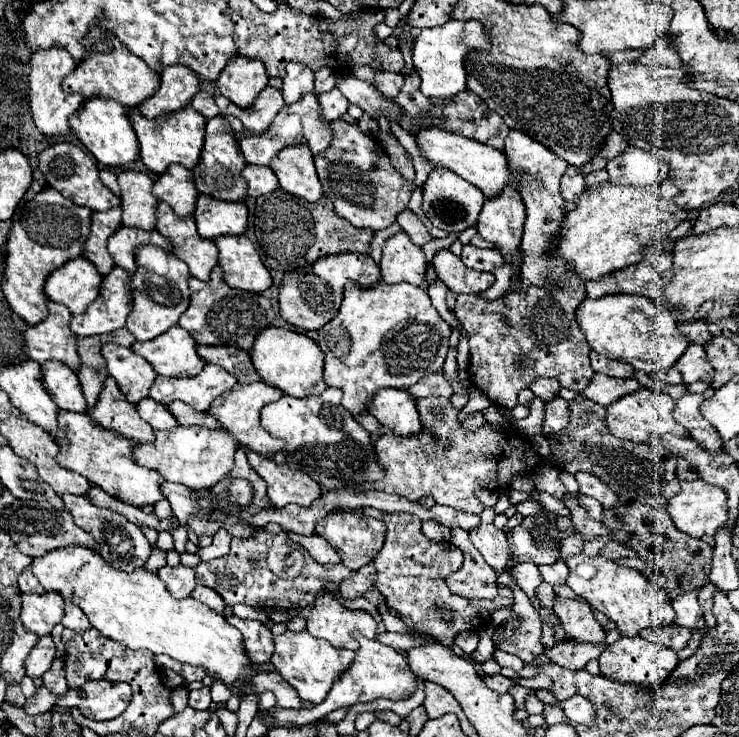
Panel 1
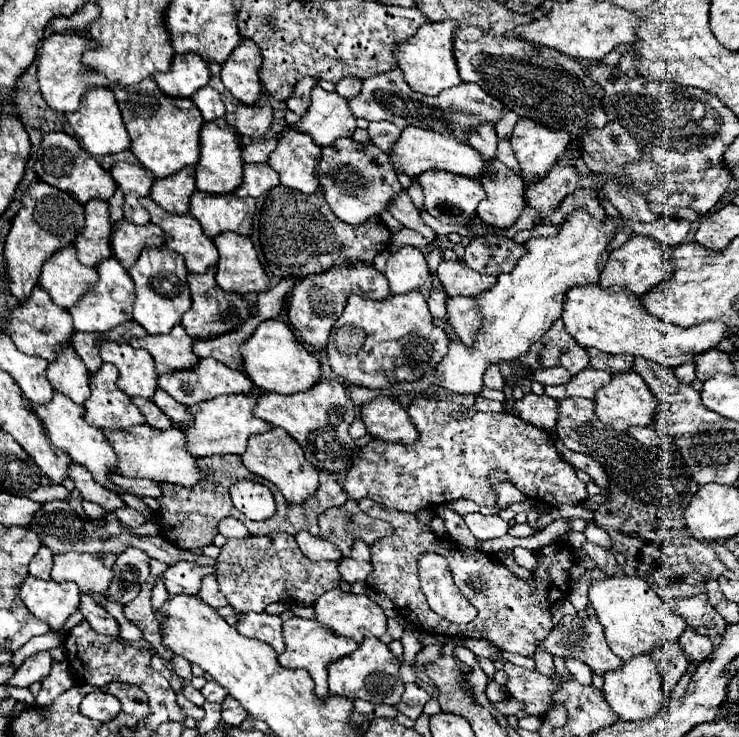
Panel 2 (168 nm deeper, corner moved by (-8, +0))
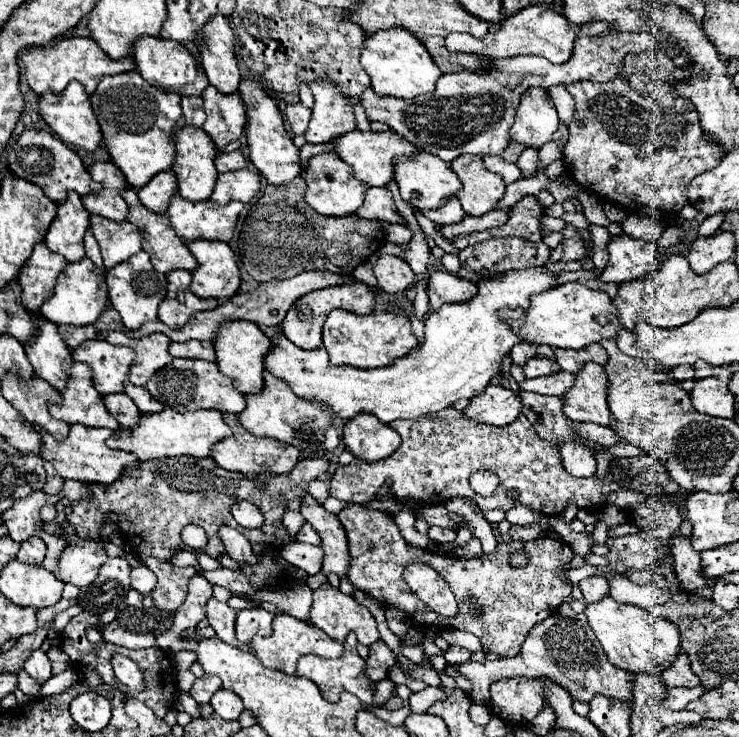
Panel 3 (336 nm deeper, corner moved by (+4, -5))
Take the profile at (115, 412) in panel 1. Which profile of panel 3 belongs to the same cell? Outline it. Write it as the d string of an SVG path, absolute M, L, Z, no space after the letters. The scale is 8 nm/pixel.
M76 362L72 366L72 374L68 380L68 390L62 394L62 408L50 406L50 414L56 420L64 420L68 424L84 424L90 428L120 428L118 420L106 410L104 398L94 388L92 368L88 364Z

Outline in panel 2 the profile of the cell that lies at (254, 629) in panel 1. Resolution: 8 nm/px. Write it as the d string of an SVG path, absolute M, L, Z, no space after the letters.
M248 613L236 623L236 629L240 635L244 635L248 639L258 639L262 643L268 643L276 653L284 651L282 619L278 615Z

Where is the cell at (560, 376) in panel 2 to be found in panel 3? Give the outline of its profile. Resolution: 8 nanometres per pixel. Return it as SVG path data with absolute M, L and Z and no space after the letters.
M530 358L524 366L526 378L540 378L540 376L550 376L560 372L560 366L550 360L550 358Z

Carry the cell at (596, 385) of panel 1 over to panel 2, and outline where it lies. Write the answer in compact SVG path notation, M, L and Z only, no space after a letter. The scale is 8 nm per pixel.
M586 367L582 373L572 377L566 385L546 385L544 393L552 399L566 399L566 397L586 397L594 399L594 393L598 387L610 383L608 371Z

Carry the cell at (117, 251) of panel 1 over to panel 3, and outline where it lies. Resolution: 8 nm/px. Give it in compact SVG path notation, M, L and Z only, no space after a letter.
M90 216L90 224L94 238L98 240L106 270L112 270L116 264L142 250L144 236L140 234L138 226L132 226L130 222L116 224L102 216Z

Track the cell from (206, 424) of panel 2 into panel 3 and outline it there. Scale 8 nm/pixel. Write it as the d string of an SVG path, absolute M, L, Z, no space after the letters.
M166 408L158 414L142 414L140 424L130 430L132 436L128 438L110 438L108 446L114 450L134 452L138 460L152 460L152 458L174 458L174 456L196 456L208 458L212 448L232 436L232 428L224 422L224 414L216 410L194 410L194 412L174 412Z

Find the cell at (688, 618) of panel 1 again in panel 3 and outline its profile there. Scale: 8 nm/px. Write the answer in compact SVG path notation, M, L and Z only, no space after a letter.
M680 652L676 656L676 660L664 670L662 680L664 680L664 684L668 688L672 688L672 686L692 688L692 686L698 686L700 684L700 678L696 678L696 674L690 670L690 662L688 662L686 652Z

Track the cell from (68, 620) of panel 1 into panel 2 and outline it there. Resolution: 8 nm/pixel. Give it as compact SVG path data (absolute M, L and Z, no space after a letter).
M82 595L80 609L84 613L84 619L90 623L90 627L96 633L104 633L104 635L112 635L112 637L120 635L118 621L112 615L108 615L100 605L96 605L90 595Z

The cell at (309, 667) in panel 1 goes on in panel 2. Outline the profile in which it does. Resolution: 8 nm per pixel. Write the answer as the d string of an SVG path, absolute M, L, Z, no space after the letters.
M292 617L288 621L284 621L284 641L286 641L286 649L284 653L278 655L278 663L286 669L308 669L314 683L316 683L316 695L318 697L326 697L328 695L328 675L326 675L326 669L332 661L336 661L338 657L344 657L352 651L358 649L358 643L348 639L348 637L342 637L338 633L330 633L332 629L326 629L322 625L316 625L316 621L306 621L306 619L300 619L300 617Z

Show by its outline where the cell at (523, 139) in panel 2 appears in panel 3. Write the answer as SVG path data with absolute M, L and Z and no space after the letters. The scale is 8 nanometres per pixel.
M530 88L516 110L510 138L526 148L542 148L558 130L558 114L542 88Z

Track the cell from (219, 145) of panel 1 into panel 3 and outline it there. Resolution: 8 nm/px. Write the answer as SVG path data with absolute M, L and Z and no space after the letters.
M182 126L180 130L174 132L174 142L176 142L174 172L176 172L176 178L178 178L178 194L186 200L192 200L192 202L208 200L212 190L214 190L216 178L218 178L218 172L216 172L216 166L214 166L218 150L216 150L212 138L202 128Z

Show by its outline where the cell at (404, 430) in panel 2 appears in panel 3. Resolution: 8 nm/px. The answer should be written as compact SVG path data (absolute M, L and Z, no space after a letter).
M358 414L344 426L344 444L354 456L376 462L398 450L400 434L382 424L374 414Z

